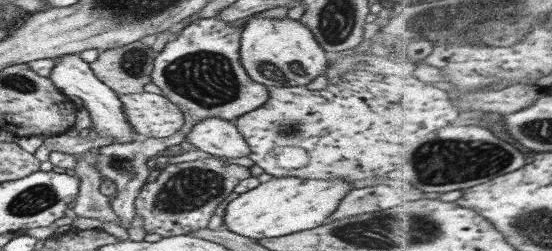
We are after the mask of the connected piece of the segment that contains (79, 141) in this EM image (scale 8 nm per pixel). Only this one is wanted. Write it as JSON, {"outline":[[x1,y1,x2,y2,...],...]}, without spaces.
{"outline":[[55,134,43,137,42,144,32,153,40,162,47,161,50,151,60,151,69,155,84,154,93,147,101,147,111,144,115,140,106,136,75,136,70,137,65,134]]}

